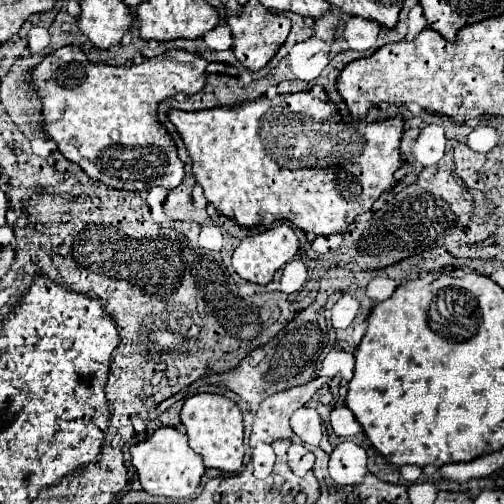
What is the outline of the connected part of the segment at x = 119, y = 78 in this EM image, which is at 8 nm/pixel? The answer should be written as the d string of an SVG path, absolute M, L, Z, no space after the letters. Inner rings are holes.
M66 45L44 55L42 63L30 71L30 85L36 89L42 101L44 133L54 139L60 153L68 161L80 165L90 179L102 181L112 189L128 191L146 191L150 187L174 189L184 179L184 163L176 153L174 139L170 139L170 133L160 125L156 109L162 99L172 97L180 91L188 95L198 93L204 87L206 65L208 61L196 53L170 49L162 55L144 59L140 65L114 67L104 63L90 63L76 45Z

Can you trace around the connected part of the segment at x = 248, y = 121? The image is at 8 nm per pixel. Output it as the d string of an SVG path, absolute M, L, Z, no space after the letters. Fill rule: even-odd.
M308 91L276 95L276 99L262 95L236 107L216 107L208 111L188 113L170 109L168 119L188 149L192 173L208 203L242 227L270 225L278 219L288 219L306 233L324 237L344 233L356 215L370 211L380 193L394 185L392 175L404 163L398 153L398 141L404 131L400 115L374 123L342 121L330 101L310 97Z

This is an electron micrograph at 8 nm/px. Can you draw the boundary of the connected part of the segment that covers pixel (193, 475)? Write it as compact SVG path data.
M158 427L150 439L132 445L130 455L142 489L158 497L172 497L172 499L190 497L200 485L200 477L206 469L202 457L190 449L188 437L174 427Z

